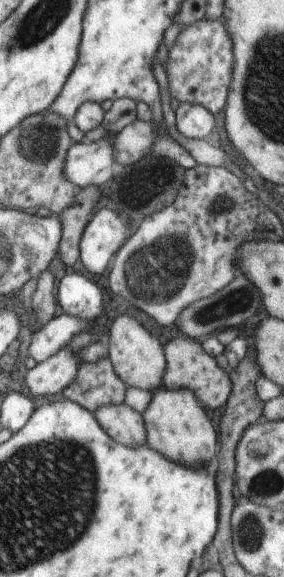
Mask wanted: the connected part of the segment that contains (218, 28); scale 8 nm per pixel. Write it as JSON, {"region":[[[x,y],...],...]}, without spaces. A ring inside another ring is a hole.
{"region":[[[222,16],[213,21],[203,18],[179,34],[167,62],[171,98],[177,98],[181,103],[199,103],[213,114],[223,111],[231,73],[232,44]]]}

